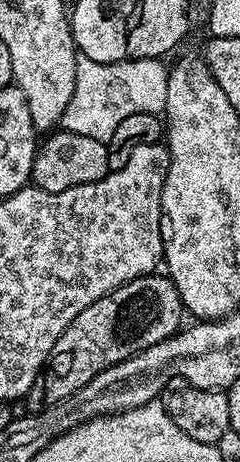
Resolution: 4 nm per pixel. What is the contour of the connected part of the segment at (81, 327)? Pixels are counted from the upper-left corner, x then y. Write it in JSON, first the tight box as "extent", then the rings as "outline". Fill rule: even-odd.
{"extent":[26,275,185,415],"outline":[[[148,275],[126,281],[112,293],[106,293],[104,297],[97,299],[97,303],[89,303],[89,307],[85,307],[85,311],[81,311],[81,315],[77,315],[77,319],[73,319],[73,323],[69,323],[69,327],[65,327],[65,331],[57,339],[49,359],[43,364],[43,370],[39,372],[33,387],[26,395],[26,412],[31,415],[44,413],[47,409],[54,409],[70,402],[67,400],[74,393],[82,394],[82,389],[94,377],[101,376],[106,369],[111,369],[114,365],[115,368],[122,366],[124,361],[137,356],[142,349],[153,347],[179,332],[184,324],[183,317],[185,318],[185,310],[181,295],[171,278],[166,275]]]}

